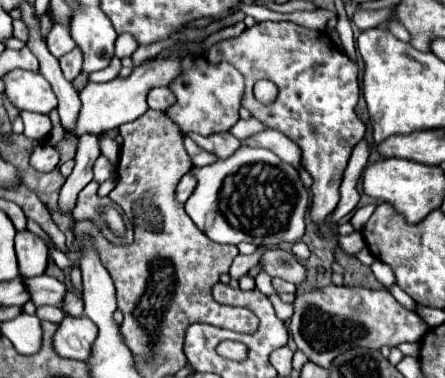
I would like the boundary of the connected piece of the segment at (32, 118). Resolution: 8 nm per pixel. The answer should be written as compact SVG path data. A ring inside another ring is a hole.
M19 111L19 117L23 119L25 125L25 137L29 139L43 139L51 131L51 119L41 113L31 113L31 111Z

